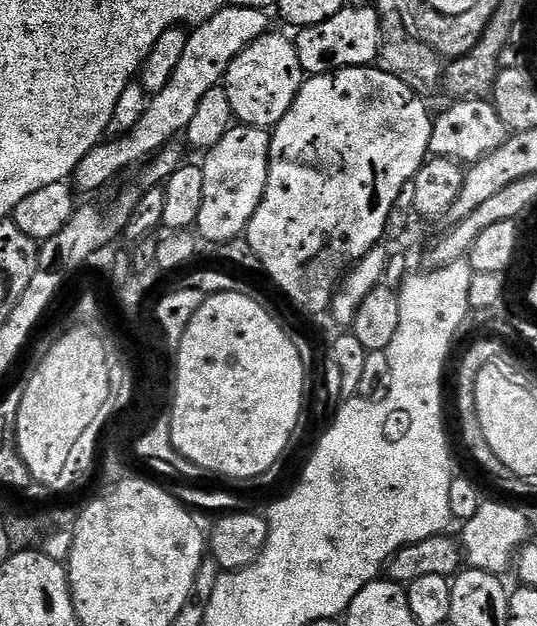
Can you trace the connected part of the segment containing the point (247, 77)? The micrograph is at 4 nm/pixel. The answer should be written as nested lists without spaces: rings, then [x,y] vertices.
[[[268,31],[229,63],[229,71],[223,76],[221,88],[229,95],[231,116],[238,124],[274,130],[281,119],[293,107],[297,91],[301,91],[305,74],[301,59],[297,59],[294,40],[290,36],[282,37],[275,31]]]

